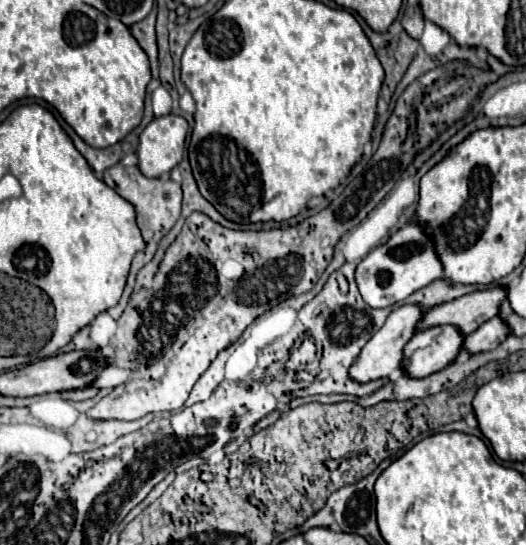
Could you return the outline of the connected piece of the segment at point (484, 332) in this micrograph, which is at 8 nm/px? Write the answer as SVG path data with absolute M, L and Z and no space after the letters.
M496 316L484 322L476 332L466 336L462 342L462 350L466 350L468 354L480 354L480 352L494 350L498 344L502 344L502 340L506 340L508 334L510 334L508 326Z

